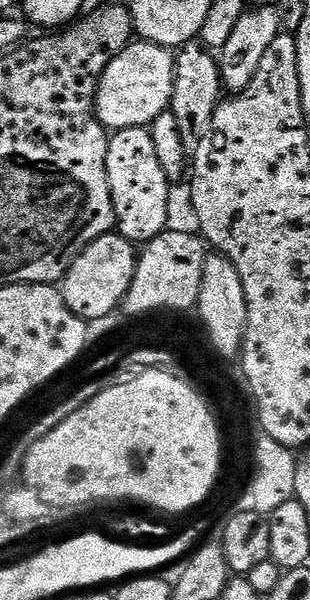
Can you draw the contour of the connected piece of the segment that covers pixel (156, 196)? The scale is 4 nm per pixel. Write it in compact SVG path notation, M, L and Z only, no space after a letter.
M135 125L129 129L117 129L109 136L106 175L116 212L115 228L122 236L133 243L147 243L169 228L170 175L162 167L151 128Z

